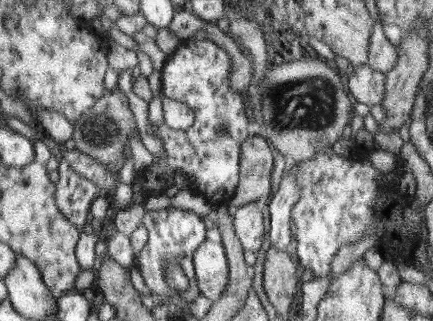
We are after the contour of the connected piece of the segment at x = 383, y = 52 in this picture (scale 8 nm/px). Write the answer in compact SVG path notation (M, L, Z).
M375 20L368 48L368 65L373 70L386 74L395 66L397 59L396 47L385 37L383 24Z

